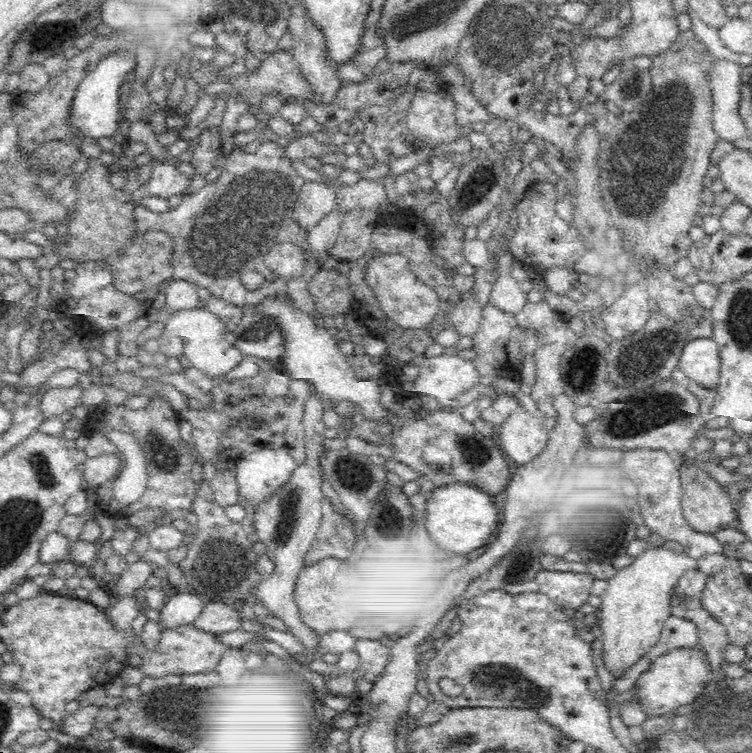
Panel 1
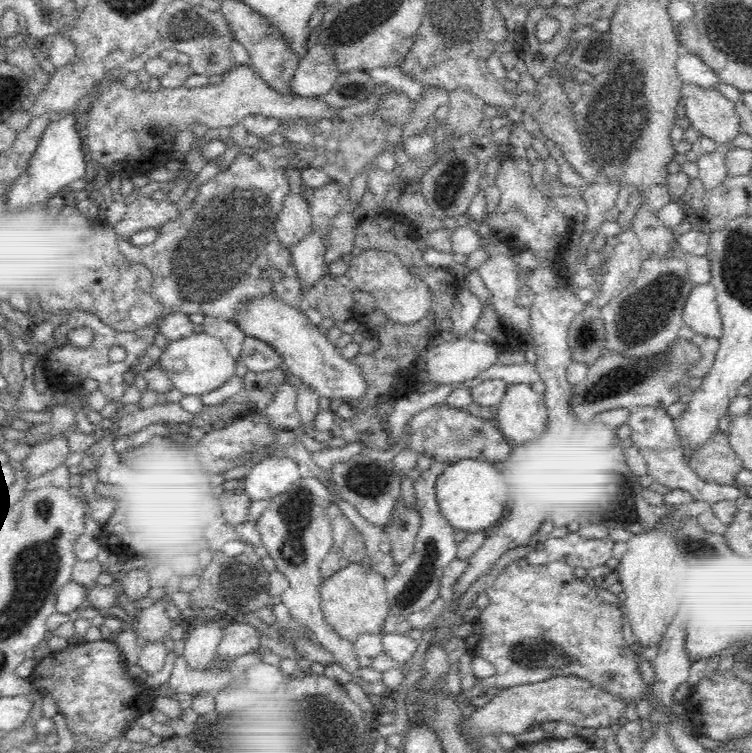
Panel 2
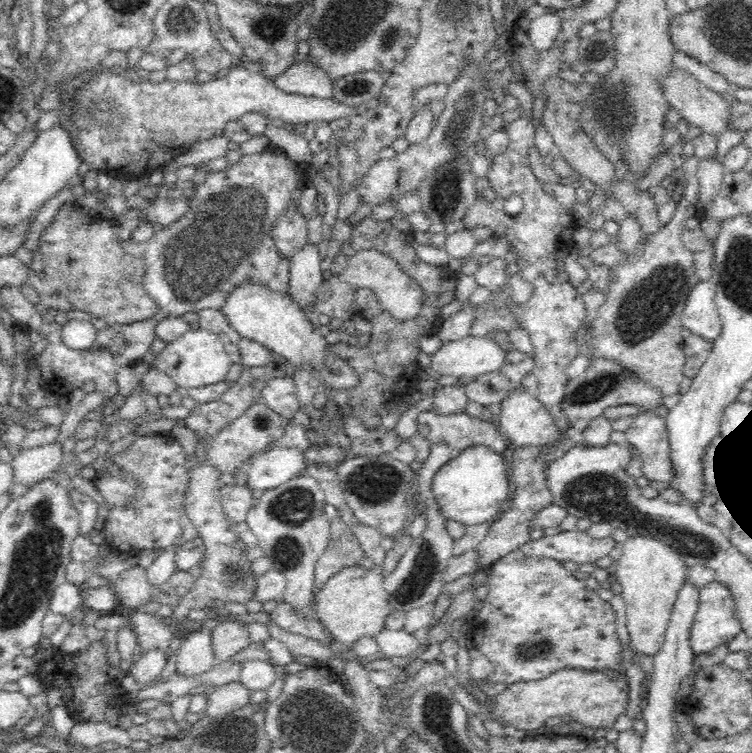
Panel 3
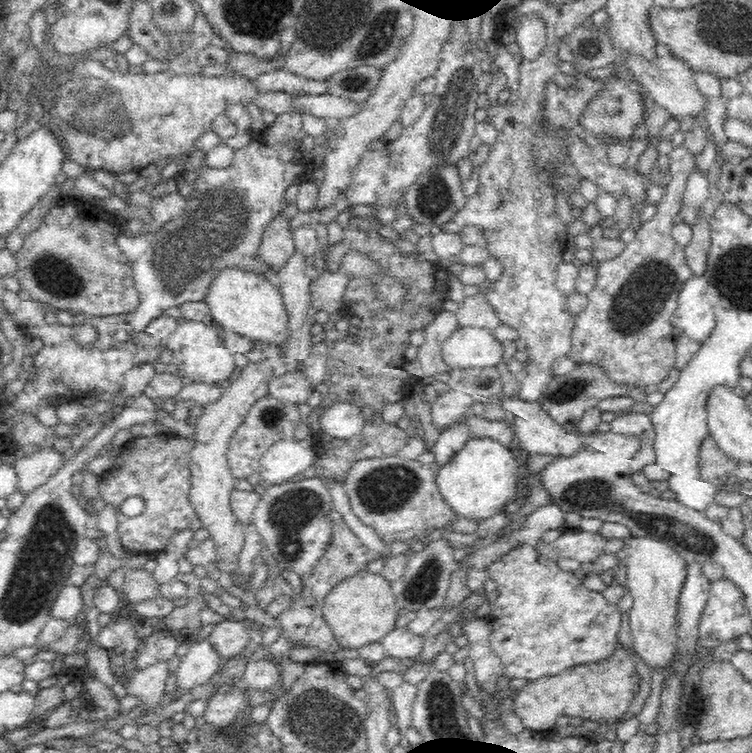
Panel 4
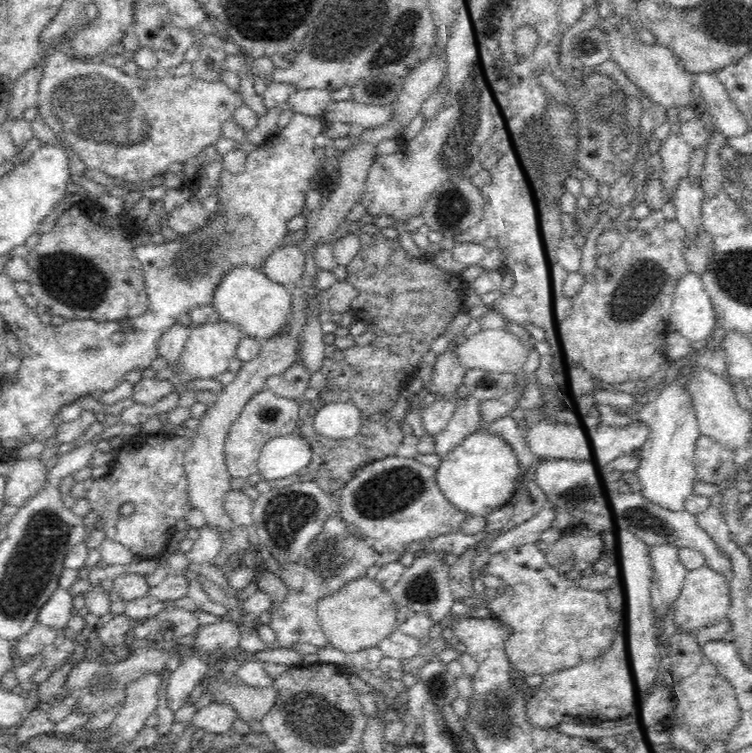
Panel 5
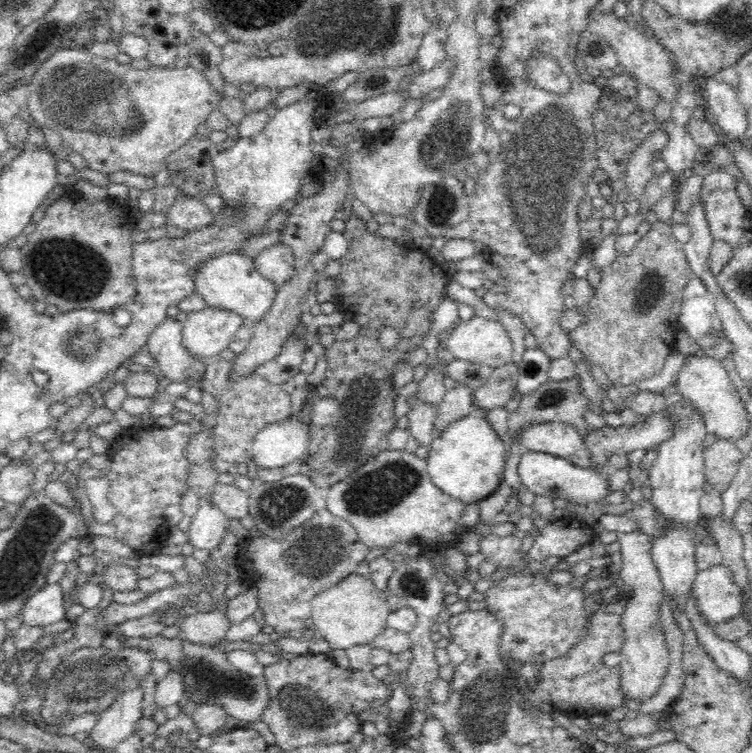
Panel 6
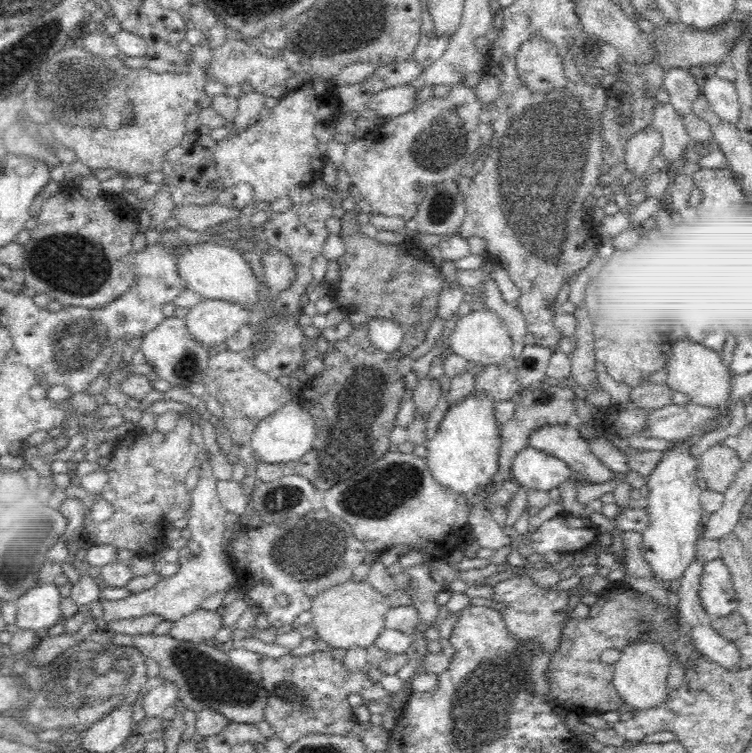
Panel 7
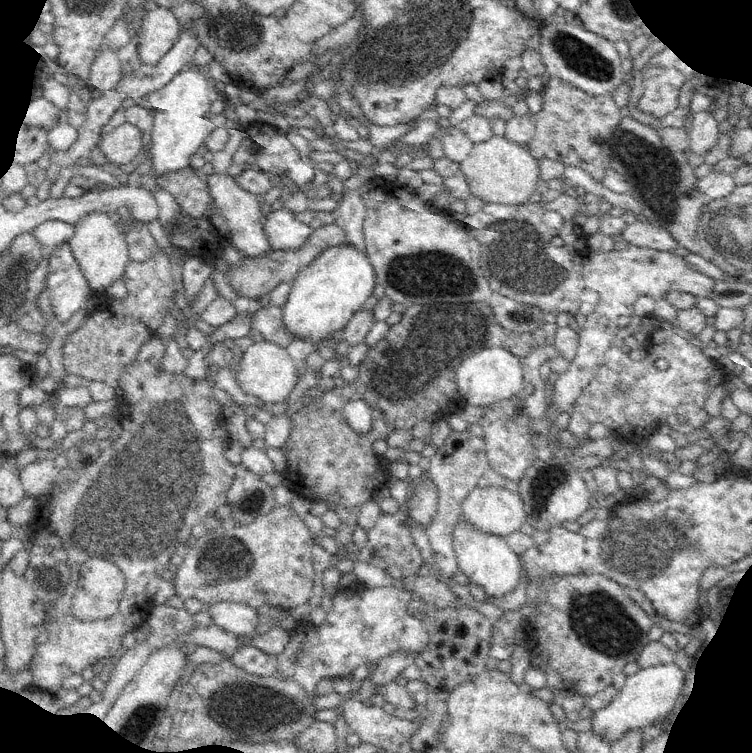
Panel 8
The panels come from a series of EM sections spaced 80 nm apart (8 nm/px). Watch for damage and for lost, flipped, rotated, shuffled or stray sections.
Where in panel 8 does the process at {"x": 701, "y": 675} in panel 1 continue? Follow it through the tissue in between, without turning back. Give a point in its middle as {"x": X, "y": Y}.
{"x": 161, "y": 28}

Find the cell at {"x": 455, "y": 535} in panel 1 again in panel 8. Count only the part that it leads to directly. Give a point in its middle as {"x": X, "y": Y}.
{"x": 325, "y": 295}

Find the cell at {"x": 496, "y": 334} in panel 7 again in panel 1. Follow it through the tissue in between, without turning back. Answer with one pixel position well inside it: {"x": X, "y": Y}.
{"x": 441, "y": 379}

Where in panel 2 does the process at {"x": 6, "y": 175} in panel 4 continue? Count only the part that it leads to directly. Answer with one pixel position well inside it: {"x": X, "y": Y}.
{"x": 60, "y": 160}

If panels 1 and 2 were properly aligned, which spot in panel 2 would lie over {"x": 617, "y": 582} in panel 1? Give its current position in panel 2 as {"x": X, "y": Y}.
{"x": 636, "y": 542}

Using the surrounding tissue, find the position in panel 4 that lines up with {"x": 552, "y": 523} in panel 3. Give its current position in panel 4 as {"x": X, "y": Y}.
{"x": 561, "y": 525}

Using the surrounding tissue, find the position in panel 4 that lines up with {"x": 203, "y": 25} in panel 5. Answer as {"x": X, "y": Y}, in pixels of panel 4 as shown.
{"x": 187, "y": 17}

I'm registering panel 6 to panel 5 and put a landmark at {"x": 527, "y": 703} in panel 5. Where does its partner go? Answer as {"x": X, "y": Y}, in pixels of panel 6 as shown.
{"x": 514, "y": 699}

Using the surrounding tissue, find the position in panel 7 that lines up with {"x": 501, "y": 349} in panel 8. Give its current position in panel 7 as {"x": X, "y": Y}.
{"x": 286, "y": 458}

